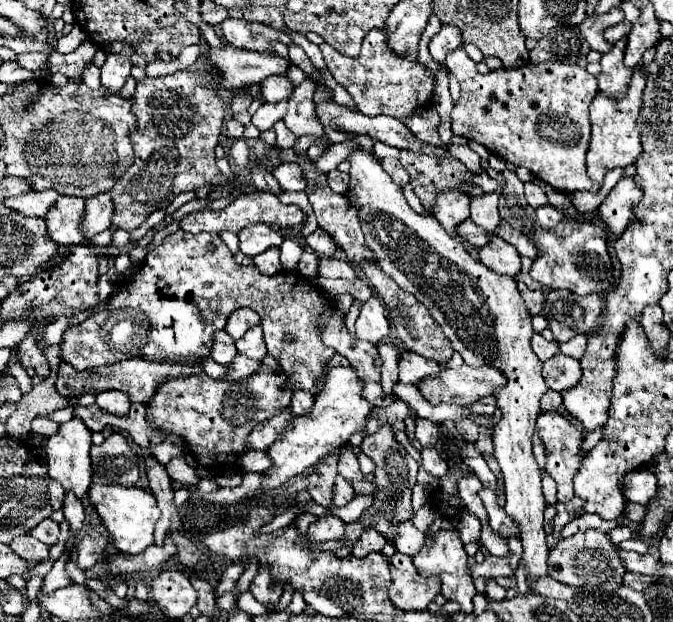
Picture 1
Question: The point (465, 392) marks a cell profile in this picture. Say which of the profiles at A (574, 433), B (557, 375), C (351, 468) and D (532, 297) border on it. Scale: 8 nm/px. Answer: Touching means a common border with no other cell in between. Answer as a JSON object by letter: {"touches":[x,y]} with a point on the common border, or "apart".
{"A":"apart","B":"apart","C":"apart","D":"apart"}

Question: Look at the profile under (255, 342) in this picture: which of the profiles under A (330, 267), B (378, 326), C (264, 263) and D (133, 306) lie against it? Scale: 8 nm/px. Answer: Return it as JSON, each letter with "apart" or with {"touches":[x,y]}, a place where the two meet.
{"A":"apart","B":"apart","C":"apart","D":{"touches":[263,338]}}

